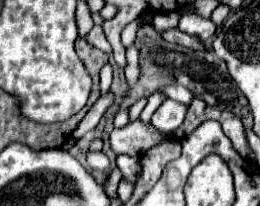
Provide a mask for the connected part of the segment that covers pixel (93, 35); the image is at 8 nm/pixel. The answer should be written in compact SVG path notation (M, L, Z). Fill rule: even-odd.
M93 26L93 28L89 30L89 34L85 36L85 40L87 40L91 46L103 50L105 54L111 54L111 46L109 46L109 42L105 40L105 34L103 34L103 28L101 28L101 26Z

